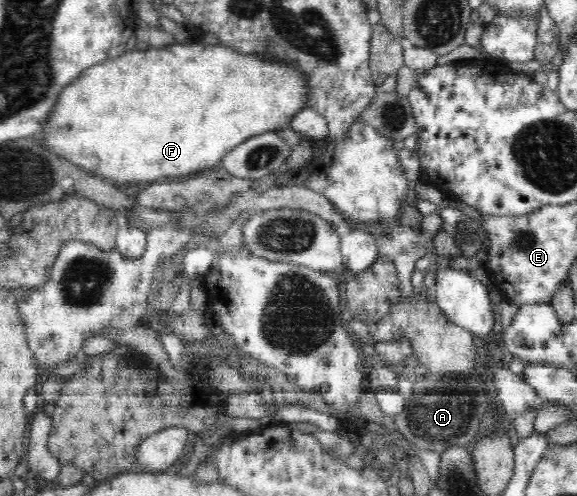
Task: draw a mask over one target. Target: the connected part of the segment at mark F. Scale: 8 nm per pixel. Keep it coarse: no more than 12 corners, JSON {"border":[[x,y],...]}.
{"border":[[133,49],[37,138],[131,191],[218,167],[306,108],[303,71]]}

